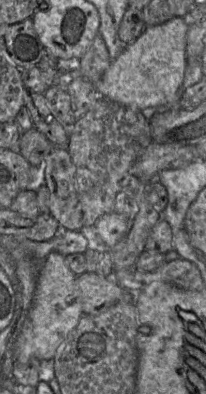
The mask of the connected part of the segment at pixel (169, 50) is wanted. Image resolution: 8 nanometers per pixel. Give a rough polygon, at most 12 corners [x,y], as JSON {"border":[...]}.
{"border":[[187,17],[146,26],[97,92],[147,117],[182,94]]}

